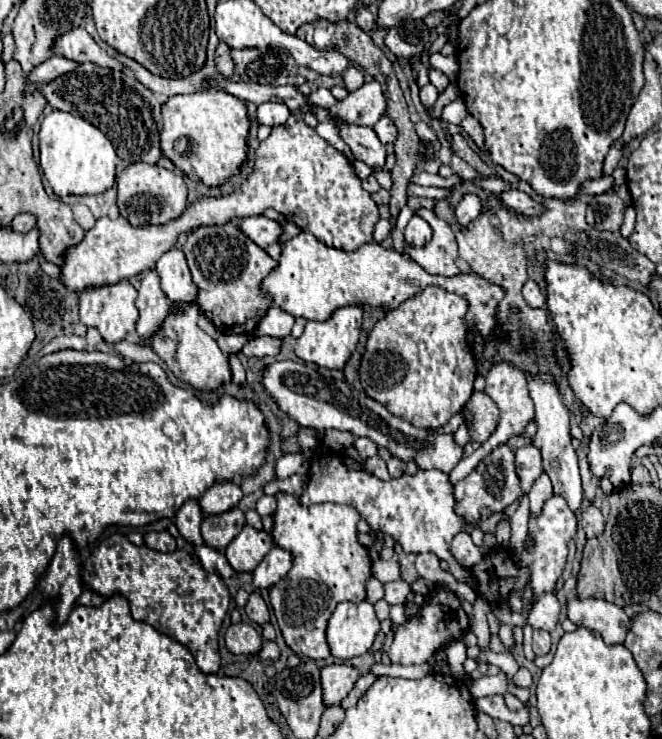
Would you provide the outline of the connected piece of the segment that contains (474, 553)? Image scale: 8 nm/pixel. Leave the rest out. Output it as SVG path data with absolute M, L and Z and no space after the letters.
M458 533L454 539L452 539L452 545L450 545L450 553L454 555L454 559L464 567L474 567L482 561L482 553L478 551L478 547L472 543L470 535L468 533Z

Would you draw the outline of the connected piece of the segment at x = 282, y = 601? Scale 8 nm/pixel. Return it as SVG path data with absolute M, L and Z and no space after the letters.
M278 493L278 509L274 515L272 539L276 547L292 551L292 569L270 589L270 605L278 619L278 627L286 645L312 661L330 655L326 643L326 623L340 601L360 603L366 599L366 579L372 575L370 551L358 541L356 525L360 513L340 503L318 503L310 507L298 505L298 497Z

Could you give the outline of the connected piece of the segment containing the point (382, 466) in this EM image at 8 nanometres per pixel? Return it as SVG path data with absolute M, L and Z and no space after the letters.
M374 455L374 457L366 459L366 467L368 467L368 471L370 471L370 473L374 473L378 479L390 479L388 469L386 469L386 461L384 461L384 459L380 459L378 455Z

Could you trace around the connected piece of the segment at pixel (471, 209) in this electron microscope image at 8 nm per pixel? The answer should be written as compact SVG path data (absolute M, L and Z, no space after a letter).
M464 195L464 199L456 207L456 223L462 229L466 229L468 223L480 215L480 209L482 209L482 205L480 205L478 195Z

